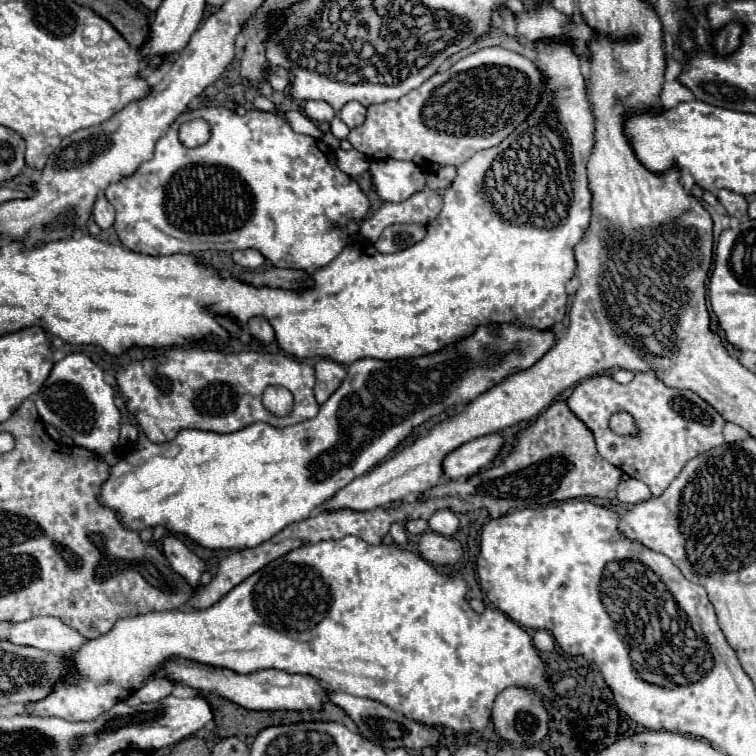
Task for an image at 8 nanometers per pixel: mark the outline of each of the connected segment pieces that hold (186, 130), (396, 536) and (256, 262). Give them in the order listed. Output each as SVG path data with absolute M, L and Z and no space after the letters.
M202 118L185 122L179 127L179 141L189 149L207 143L209 137L211 137L210 126Z
M393 523L389 535L393 537L395 545L405 545L407 543L407 531L405 531L405 527L401 523Z
M245 249L245 251L235 251L233 261L237 265L241 265L241 267L257 269L257 267L261 267L265 263L265 257L257 249Z

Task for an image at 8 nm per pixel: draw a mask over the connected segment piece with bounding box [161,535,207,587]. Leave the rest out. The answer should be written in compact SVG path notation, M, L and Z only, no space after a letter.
M167 535L161 541L163 553L167 557L167 561L171 563L171 567L181 573L181 577L185 577L185 581L189 581L191 587L199 585L201 573L207 571L207 563L201 561L195 553L191 553L183 541L179 541L175 535Z

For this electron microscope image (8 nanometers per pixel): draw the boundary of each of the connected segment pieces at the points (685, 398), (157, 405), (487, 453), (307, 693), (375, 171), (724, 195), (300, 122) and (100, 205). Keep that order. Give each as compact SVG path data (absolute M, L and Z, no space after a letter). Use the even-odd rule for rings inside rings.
M653 371L635 373L633 381L627 385L613 381L609 375L593 375L573 389L567 405L593 433L599 455L629 477L643 481L653 497L659 497L671 485L689 459L725 443L725 419L697 393L689 389L671 389ZM619 411L629 411L635 417L639 423L639 437L617 435L609 429L611 415Z
M171 347L161 359L131 361L127 367L119 369L115 377L127 411L137 419L139 427L153 443L171 441L187 427L213 433L235 433L253 423L269 423L283 429L315 417L319 411L313 395L313 365L263 349L223 353L197 347ZM267 385L281 385L293 393L295 407L287 417L279 419L261 405L261 395Z
M493 433L493 435L483 435L461 445L459 449L455 449L453 453L445 457L443 461L445 475L449 475L451 479L475 475L499 455L503 443L505 439L499 433Z
M171 659L165 663L165 673L169 679L189 685L193 689L217 693L239 707L245 709L293 709L293 711L303 711L303 709L321 709L321 703L325 699L327 689L323 689L313 677L309 675L289 675L285 671L277 669L265 669L265 671L255 671L249 675L239 675L229 669L219 669L211 665L201 665L197 661L189 659Z
M371 161L369 173L375 193L387 203L401 203L425 189L425 173L411 161Z
M719 189L719 191L717 191L717 199L719 199L719 203L727 209L729 215L733 215L733 217L737 217L737 219L743 217L743 215L747 215L747 201L745 201L743 195L733 193L733 191L729 191L729 189Z
M289 111L289 113L285 113L285 117L289 119L291 127L293 127L297 133L311 135L313 139L319 139L319 137L321 137L321 131L317 129L317 125L315 125L311 119L307 119L303 113L299 113L299 111Z
M103 193L97 195L95 207L93 207L93 217L95 217L95 223L97 223L101 229L111 227L113 221L115 221L115 209L113 209L113 205L107 201L107 197L105 197Z

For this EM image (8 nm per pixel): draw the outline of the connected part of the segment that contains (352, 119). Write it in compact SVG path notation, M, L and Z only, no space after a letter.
M349 101L341 111L339 111L339 117L343 119L343 123L353 129L353 127L359 127L363 121L365 121L365 107L357 101Z

